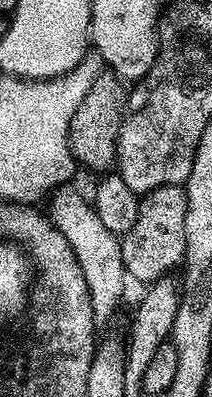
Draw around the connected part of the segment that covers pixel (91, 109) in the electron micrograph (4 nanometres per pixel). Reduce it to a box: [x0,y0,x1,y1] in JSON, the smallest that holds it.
[70,72,127,172]

